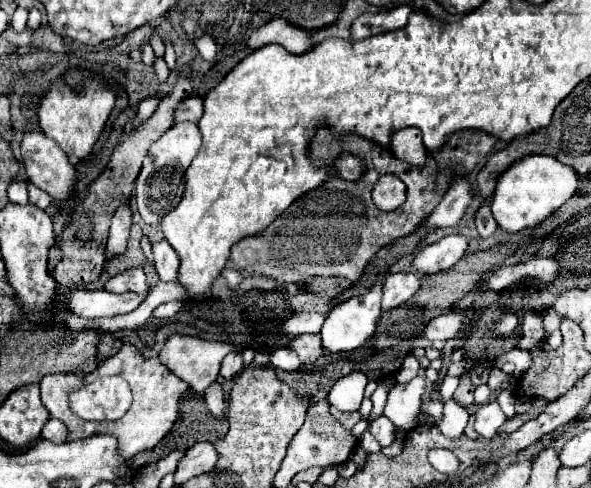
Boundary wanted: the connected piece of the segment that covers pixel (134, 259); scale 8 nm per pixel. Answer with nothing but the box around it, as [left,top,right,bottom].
[92,224,158,290]

